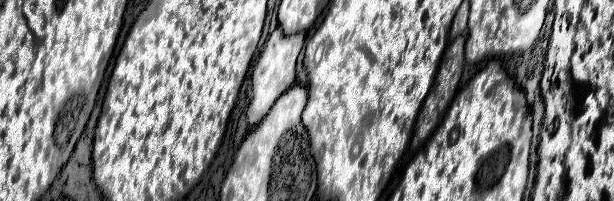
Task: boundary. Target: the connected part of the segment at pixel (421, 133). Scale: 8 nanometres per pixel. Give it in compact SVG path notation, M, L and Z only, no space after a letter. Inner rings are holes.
M459 36L443 54L434 85L418 113L418 119L414 125L414 135L412 135L412 145L422 145L432 135L436 125L440 123L442 115L459 90L457 87L461 79L463 65L464 41L462 36Z

